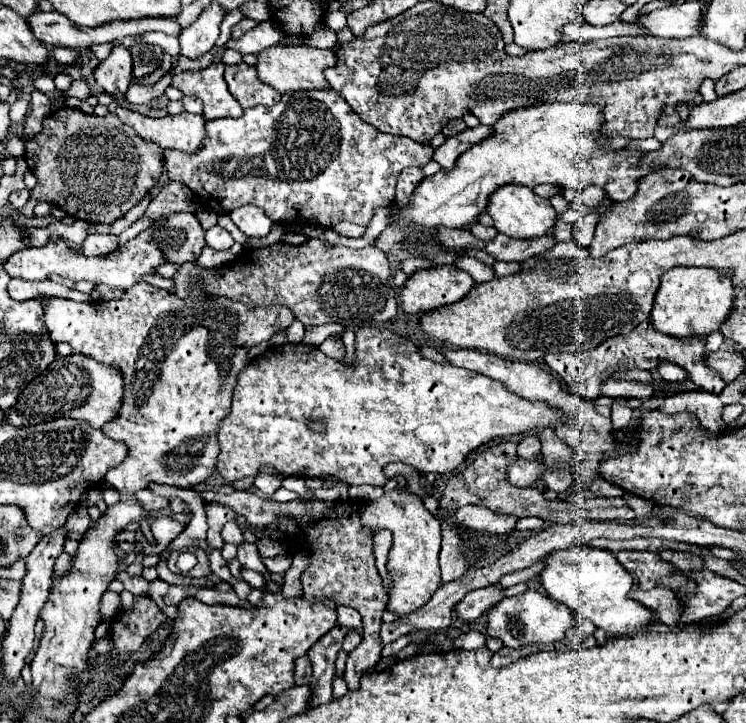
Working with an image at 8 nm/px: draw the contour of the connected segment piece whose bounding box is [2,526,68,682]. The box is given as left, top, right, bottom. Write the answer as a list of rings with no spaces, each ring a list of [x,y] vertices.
[[[64,526],[56,528],[52,534],[42,536],[42,540],[34,546],[34,550],[30,552],[30,556],[26,558],[26,576],[24,576],[24,586],[22,586],[22,594],[20,594],[20,604],[16,606],[10,622],[8,622],[8,634],[4,638],[2,644],[2,670],[6,674],[6,678],[10,682],[14,682],[20,676],[20,670],[28,658],[28,654],[34,648],[34,624],[38,620],[38,614],[42,610],[42,606],[48,602],[48,594],[50,594],[50,576],[52,576],[52,566],[56,562],[56,558],[64,552],[64,542],[66,542],[66,534],[68,530]]]

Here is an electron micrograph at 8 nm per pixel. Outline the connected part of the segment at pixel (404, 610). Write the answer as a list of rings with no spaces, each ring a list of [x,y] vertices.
[[[398,486],[390,492],[384,492],[380,498],[372,502],[360,504],[360,522],[370,530],[388,528],[394,534],[394,544],[388,554],[388,574],[394,582],[390,590],[390,604],[388,610],[406,616],[420,606],[424,606],[430,596],[440,586],[440,568],[438,568],[438,554],[440,554],[440,540],[442,528],[440,522],[424,508],[422,498],[410,492],[406,486]]]

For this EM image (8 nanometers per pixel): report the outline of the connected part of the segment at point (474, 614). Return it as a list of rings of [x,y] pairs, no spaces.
[[[486,586],[468,592],[456,606],[454,606],[454,618],[462,622],[476,620],[484,610],[492,608],[502,600],[502,590],[498,586]]]

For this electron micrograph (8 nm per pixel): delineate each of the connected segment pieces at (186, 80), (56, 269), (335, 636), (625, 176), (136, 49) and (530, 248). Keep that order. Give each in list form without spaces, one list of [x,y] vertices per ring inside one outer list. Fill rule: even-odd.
[[[212,62],[202,70],[188,70],[172,76],[172,86],[180,88],[188,96],[196,96],[204,104],[206,120],[218,118],[240,118],[242,108],[228,92],[224,80],[224,62]]]
[[[152,228],[140,232],[136,238],[128,240],[128,244],[118,246],[114,252],[106,256],[90,256],[86,258],[84,254],[72,250],[64,240],[50,240],[46,246],[40,248],[24,248],[10,256],[4,264],[4,270],[8,272],[10,278],[20,278],[20,280],[30,280],[30,282],[44,282],[50,276],[62,276],[74,282],[86,280],[92,284],[108,284],[112,288],[126,290],[134,284],[138,284],[144,276],[156,274],[156,268],[162,266],[166,258],[162,256],[162,250],[158,248],[158,242],[152,236]]]
[[[334,626],[308,652],[308,658],[314,668],[312,682],[310,682],[310,686],[314,688],[314,700],[310,702],[310,706],[326,704],[332,700],[332,678],[336,674],[334,662],[336,662],[338,650],[342,648],[344,636],[346,636],[346,628]]]
[[[554,102],[506,112],[494,124],[494,138],[486,138],[482,144],[466,150],[456,160],[452,170],[442,168],[434,176],[426,176],[412,192],[408,208],[390,204],[390,226],[400,230],[416,230],[408,232],[404,242],[434,240],[440,226],[468,228],[482,212],[486,212],[492,192],[506,184],[534,188],[550,182],[578,192],[590,184],[596,184],[604,188],[612,200],[628,200],[636,192],[636,182],[644,176],[644,172],[634,168],[634,156],[638,156],[638,152],[630,148],[618,152],[598,148],[596,132],[600,124],[600,108],[582,102]]]
[[[136,42],[130,48],[130,54],[134,60],[134,78],[148,76],[162,66],[162,48],[160,46]]]
[[[498,234],[492,242],[486,244],[484,250],[494,260],[524,262],[532,256],[538,256],[538,254],[550,250],[554,244],[556,244],[556,240],[552,236],[542,236],[538,240],[514,240],[514,238],[508,238],[504,234]]]

